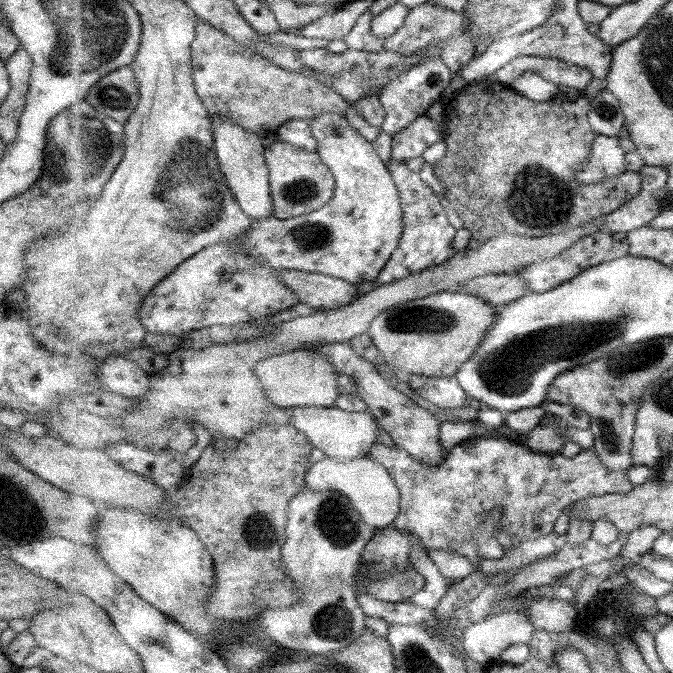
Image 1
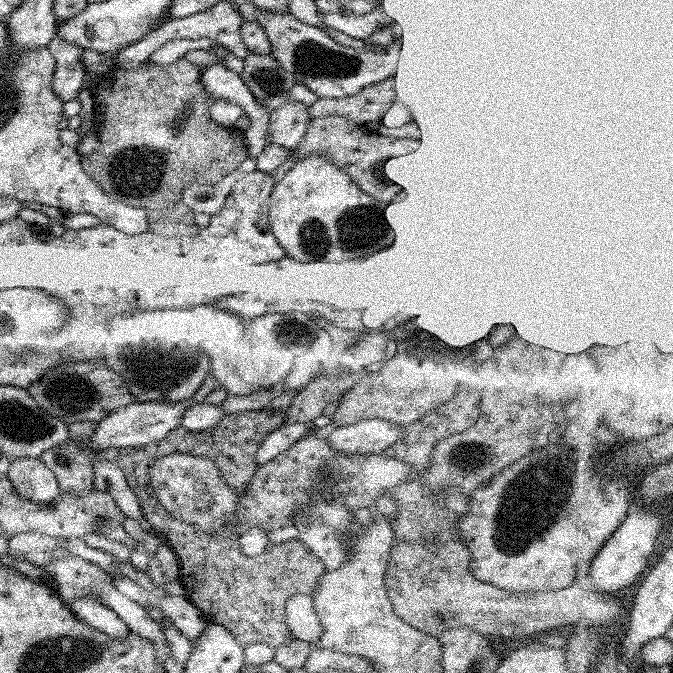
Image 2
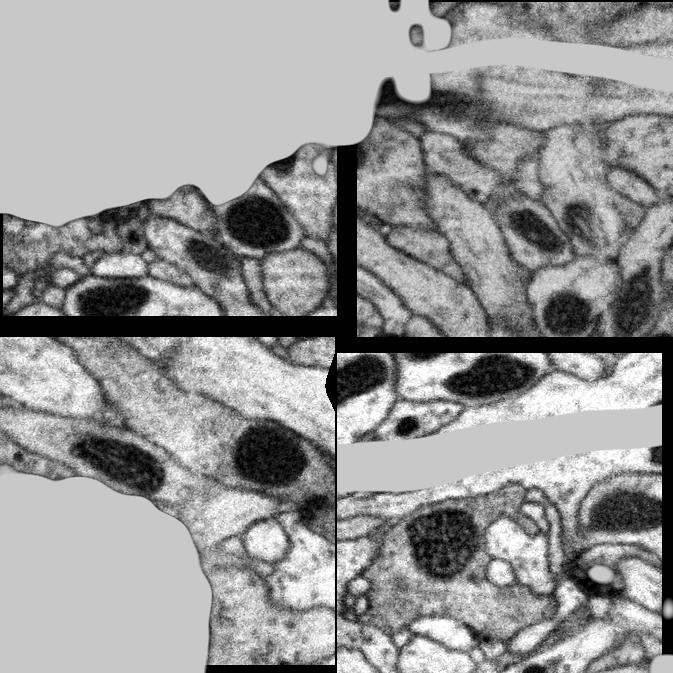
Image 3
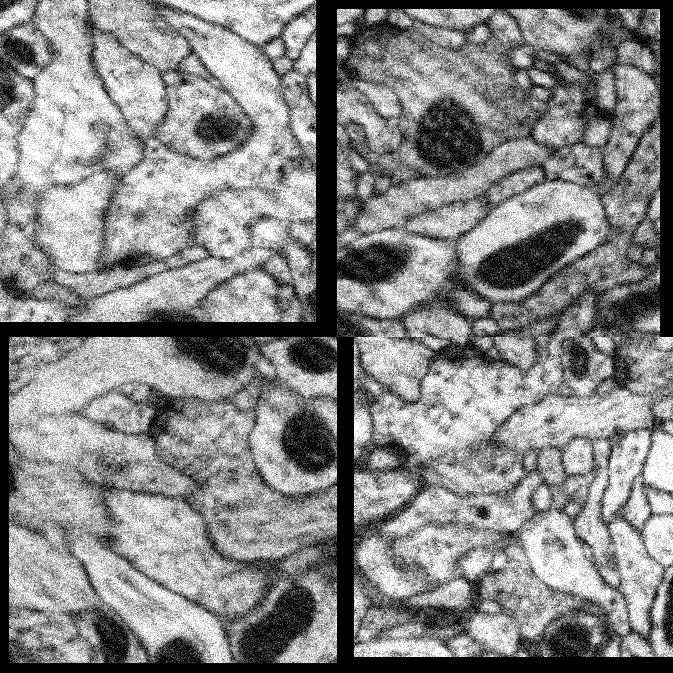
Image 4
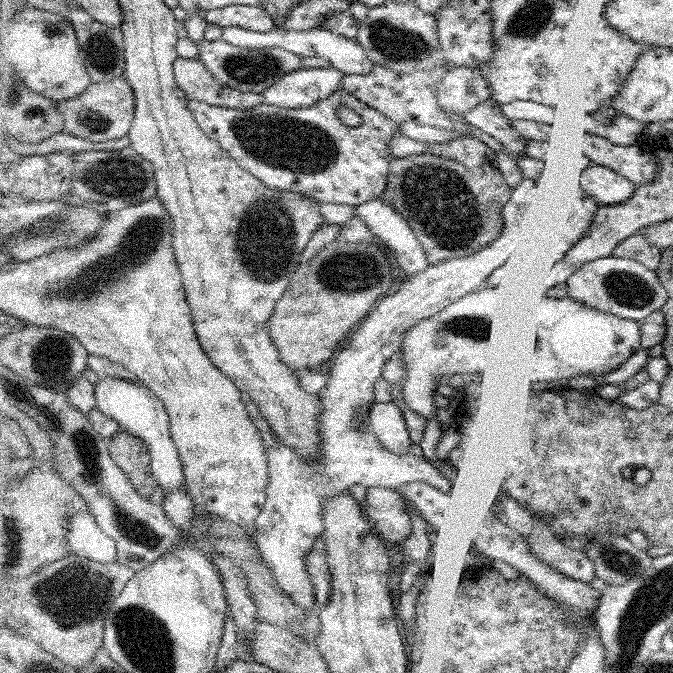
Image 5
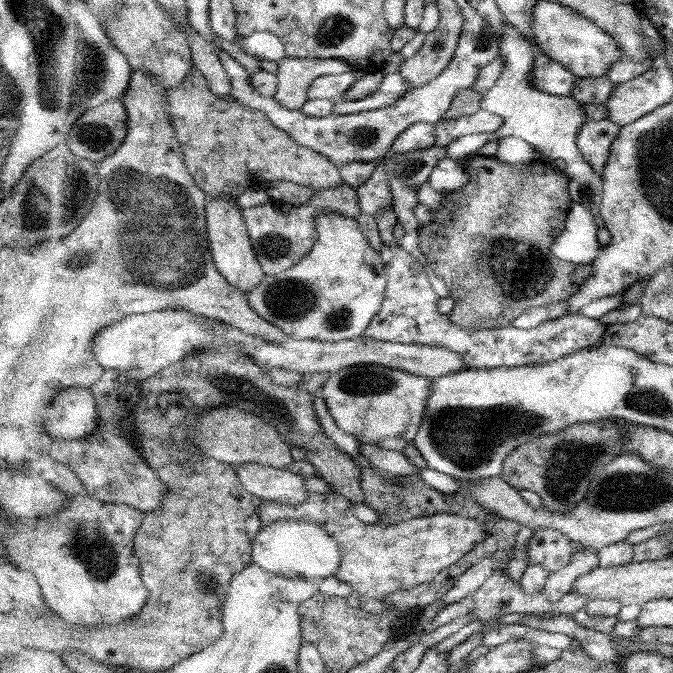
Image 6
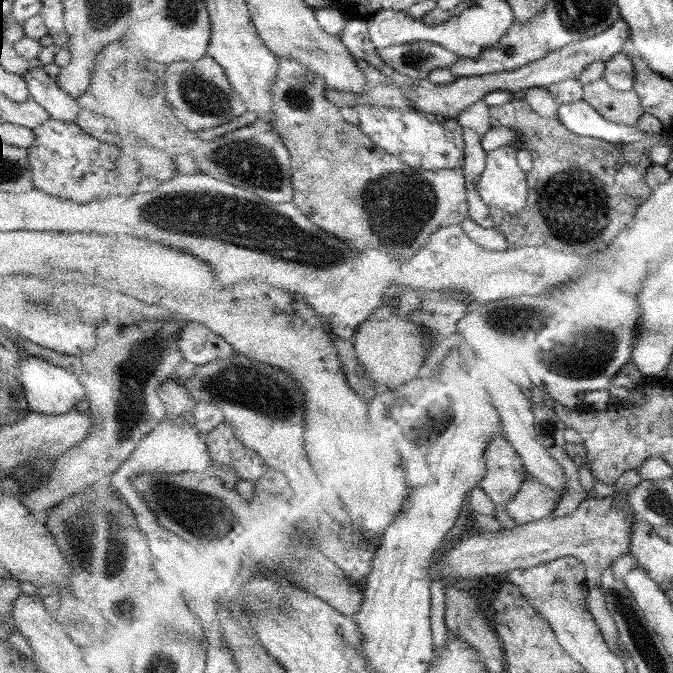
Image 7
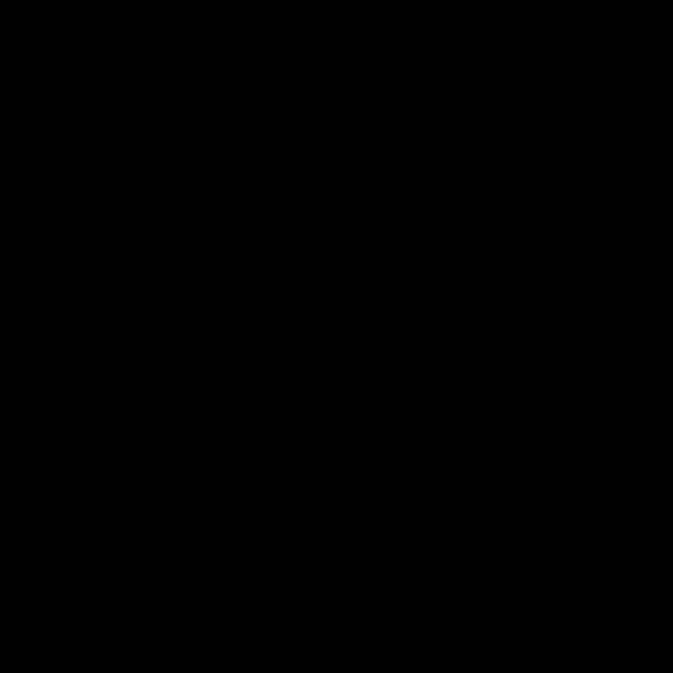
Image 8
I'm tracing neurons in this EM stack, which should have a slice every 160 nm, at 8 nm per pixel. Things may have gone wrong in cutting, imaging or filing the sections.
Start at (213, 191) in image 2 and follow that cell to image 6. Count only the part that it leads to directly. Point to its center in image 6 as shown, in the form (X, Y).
(408, 172)

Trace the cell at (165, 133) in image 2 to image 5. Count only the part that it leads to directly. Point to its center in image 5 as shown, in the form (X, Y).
(457, 210)

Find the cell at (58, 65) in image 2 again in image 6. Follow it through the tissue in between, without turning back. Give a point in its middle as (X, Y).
(597, 137)

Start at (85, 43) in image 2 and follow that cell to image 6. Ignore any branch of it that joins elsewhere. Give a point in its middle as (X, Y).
(552, 123)

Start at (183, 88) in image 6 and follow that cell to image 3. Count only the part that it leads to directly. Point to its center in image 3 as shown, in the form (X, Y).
(429, 246)

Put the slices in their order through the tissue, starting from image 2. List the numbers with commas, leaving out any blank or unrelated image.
2, 6, 1, 4, 3, 7, 5

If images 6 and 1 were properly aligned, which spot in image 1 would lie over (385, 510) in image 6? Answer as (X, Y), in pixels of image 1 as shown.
(429, 443)

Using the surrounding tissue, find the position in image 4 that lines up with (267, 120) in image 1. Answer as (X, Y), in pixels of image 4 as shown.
(167, 56)

